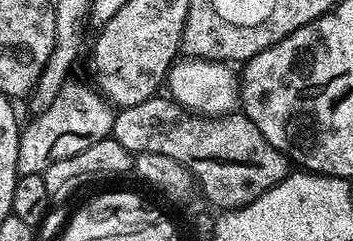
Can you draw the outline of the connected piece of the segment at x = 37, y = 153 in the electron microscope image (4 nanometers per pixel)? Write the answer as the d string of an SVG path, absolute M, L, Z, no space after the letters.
M66 82L59 90L58 96L36 115L29 125L21 128L18 177L44 174L47 166L63 158L71 158L87 150L87 146L95 146L95 142L106 139L112 133L115 112L96 87L88 88L85 84Z

